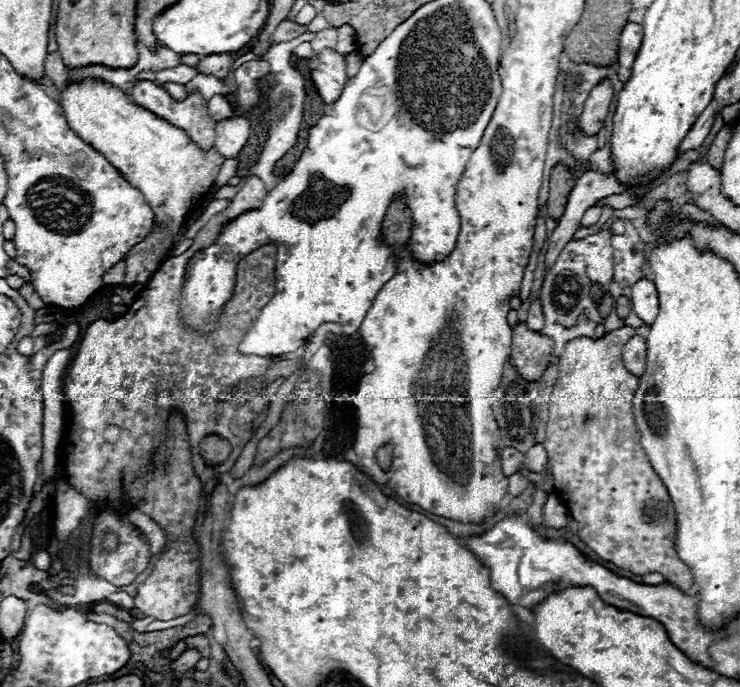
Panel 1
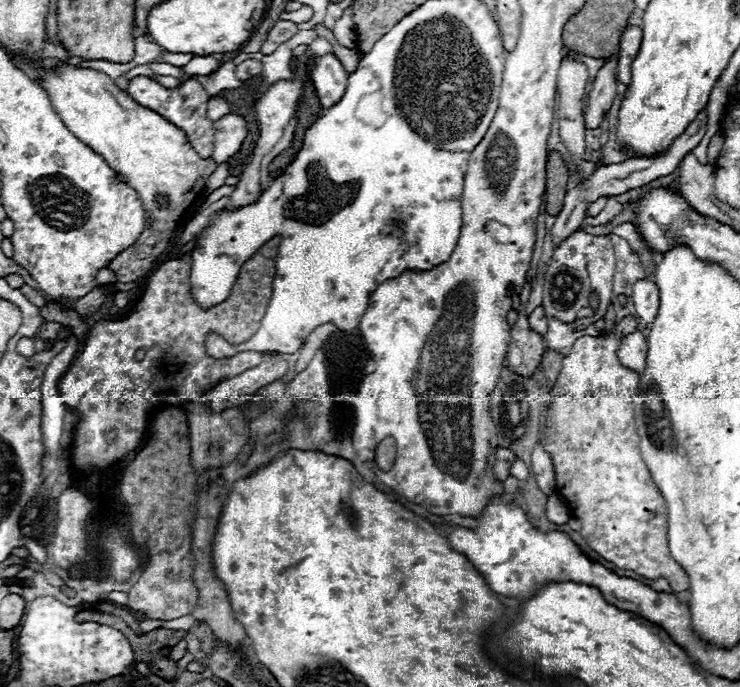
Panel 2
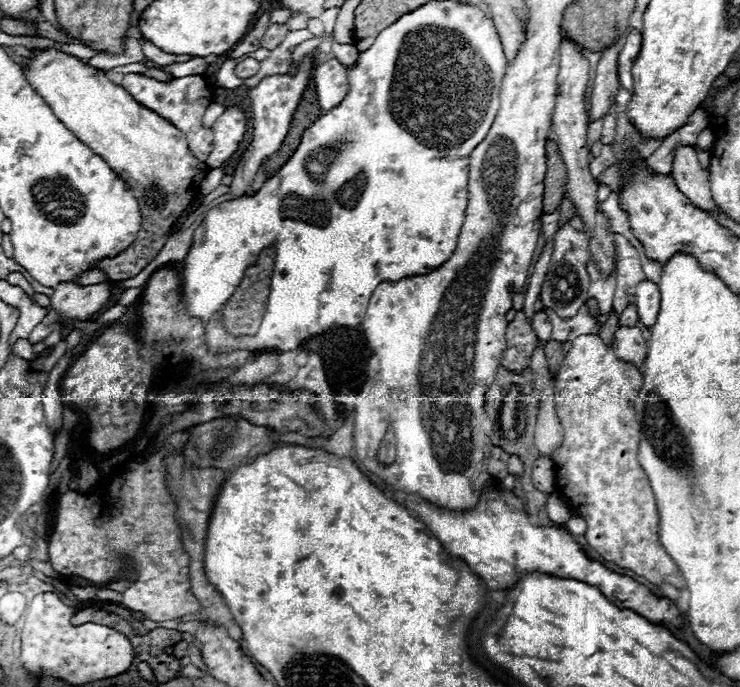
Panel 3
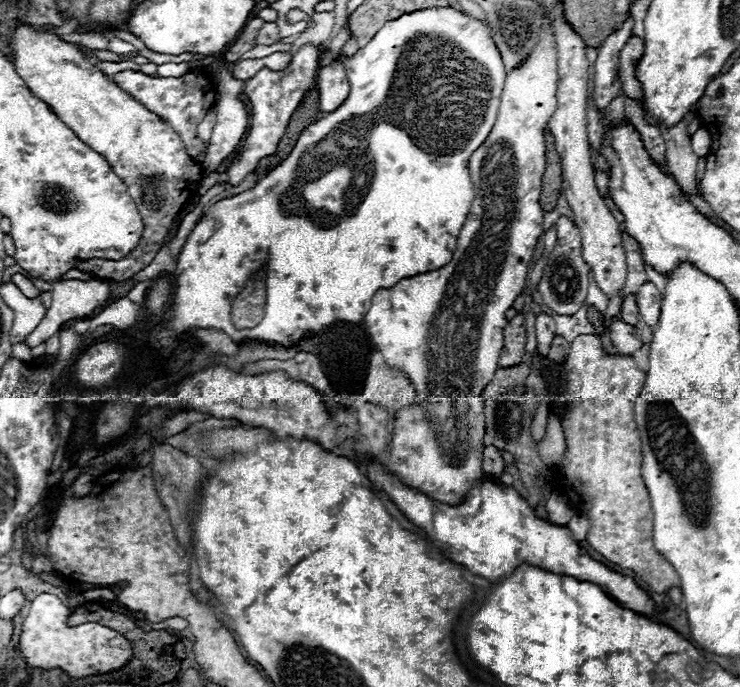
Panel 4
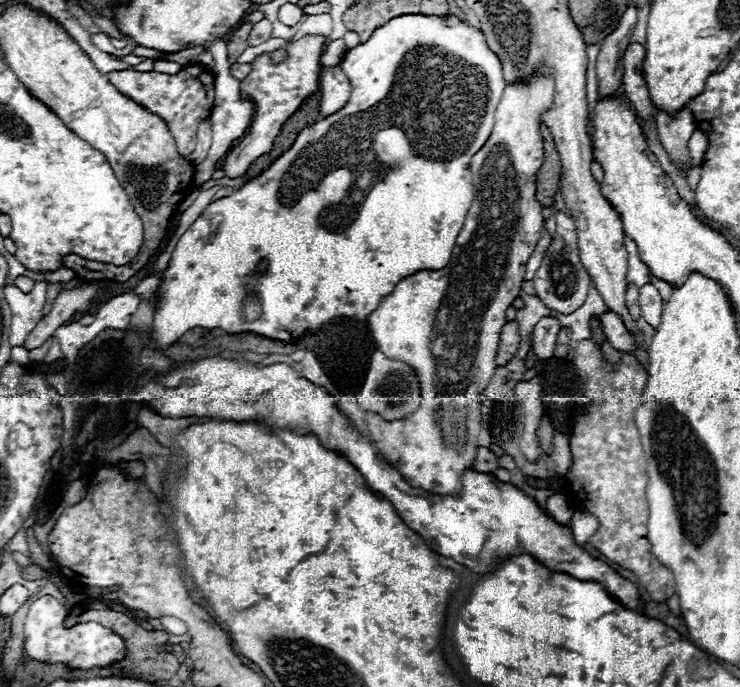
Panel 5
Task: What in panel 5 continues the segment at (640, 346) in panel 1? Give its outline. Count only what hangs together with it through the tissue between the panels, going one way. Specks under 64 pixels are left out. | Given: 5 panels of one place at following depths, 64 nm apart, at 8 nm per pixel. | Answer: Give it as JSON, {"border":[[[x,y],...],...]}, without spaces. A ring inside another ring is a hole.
{"border":[[[606,310],[598,318],[602,322],[602,330],[604,330],[606,340],[610,342],[610,346],[614,350],[618,350],[618,352],[630,352],[630,350],[634,350],[634,338],[626,330],[624,322],[620,320],[620,316],[616,316],[614,312]]]}

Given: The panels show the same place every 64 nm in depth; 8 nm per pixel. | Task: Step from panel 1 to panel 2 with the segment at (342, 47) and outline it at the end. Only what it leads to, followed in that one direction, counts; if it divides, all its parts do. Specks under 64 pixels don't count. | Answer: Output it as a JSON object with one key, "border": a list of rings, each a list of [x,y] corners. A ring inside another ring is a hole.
{"border":[[[348,6],[344,10],[344,14],[336,20],[334,28],[332,28],[336,40],[346,46],[346,48],[356,48],[358,46],[358,40],[356,40],[356,28],[354,28],[354,22],[352,22],[352,6]]]}

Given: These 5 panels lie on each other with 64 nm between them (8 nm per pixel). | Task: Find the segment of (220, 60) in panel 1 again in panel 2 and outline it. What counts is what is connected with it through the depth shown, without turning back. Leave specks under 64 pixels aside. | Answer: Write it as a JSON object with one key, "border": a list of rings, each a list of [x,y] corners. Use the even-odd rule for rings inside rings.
{"border":[[[194,56],[186,66],[182,66],[182,70],[188,76],[206,76],[218,68],[220,68],[220,60],[212,56]]]}

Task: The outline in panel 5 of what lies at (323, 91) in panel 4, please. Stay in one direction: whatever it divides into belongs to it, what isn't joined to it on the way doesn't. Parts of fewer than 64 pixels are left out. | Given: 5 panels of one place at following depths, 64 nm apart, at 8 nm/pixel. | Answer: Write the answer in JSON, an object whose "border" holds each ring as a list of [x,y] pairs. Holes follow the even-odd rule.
{"border":[[[340,66],[334,68],[322,68],[320,74],[320,114],[322,116],[332,116],[340,108],[346,106],[350,98],[350,82],[346,74],[340,70]]]}

